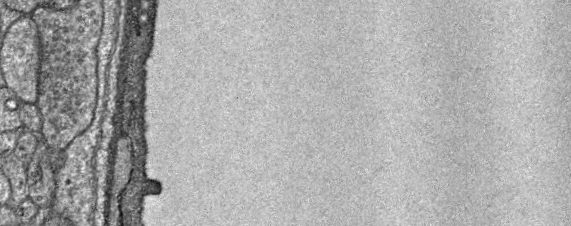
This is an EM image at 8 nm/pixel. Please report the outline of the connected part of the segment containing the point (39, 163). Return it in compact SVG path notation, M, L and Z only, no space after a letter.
M41 138L27 164L26 173L28 198L39 208L49 206L56 188L55 169L49 160L49 147Z

